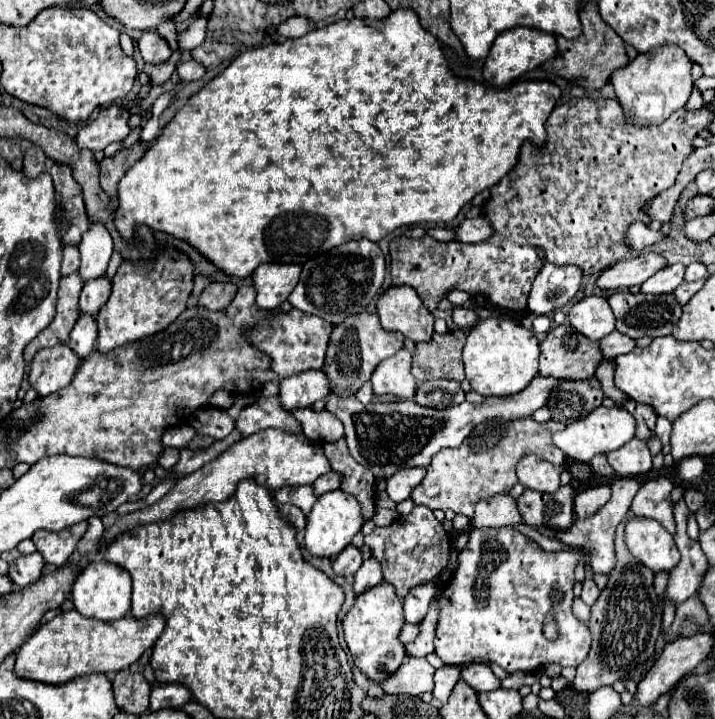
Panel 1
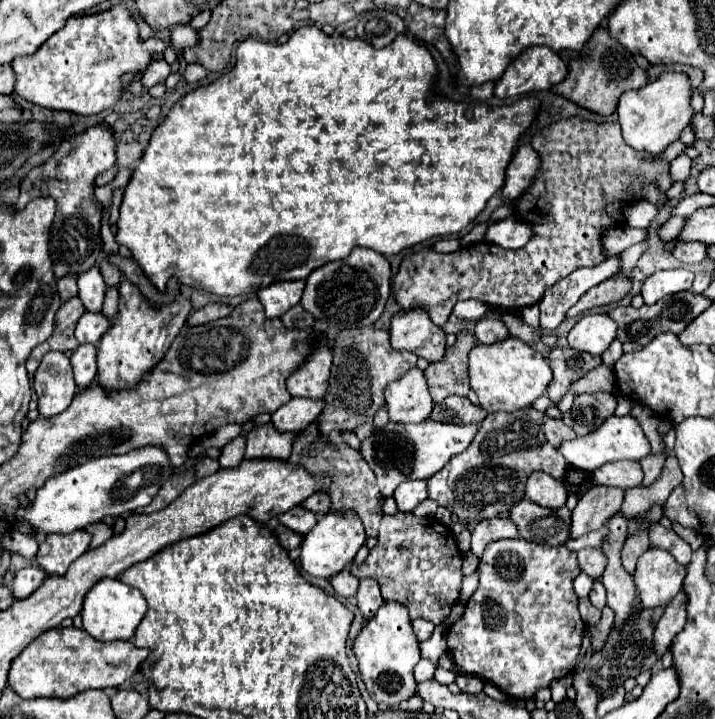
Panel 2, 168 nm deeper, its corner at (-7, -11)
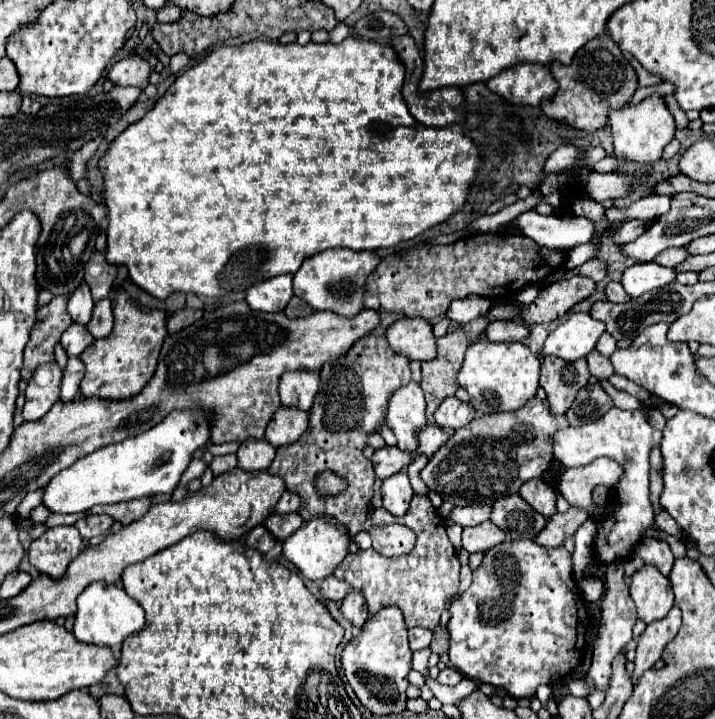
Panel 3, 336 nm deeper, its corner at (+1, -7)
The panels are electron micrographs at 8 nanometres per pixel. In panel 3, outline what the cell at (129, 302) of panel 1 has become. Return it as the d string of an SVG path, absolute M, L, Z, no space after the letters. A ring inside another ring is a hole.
M120 288L114 302L114 330L102 340L94 340L80 360L86 366L86 374L80 384L80 394L84 398L106 398L106 400L126 400L136 396L146 382L152 378L162 342L166 338L166 314L162 310L142 312Z

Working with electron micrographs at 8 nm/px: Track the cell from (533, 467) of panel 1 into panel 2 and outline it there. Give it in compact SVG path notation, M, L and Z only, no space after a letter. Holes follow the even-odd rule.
M532 472L526 482L526 496L528 496L528 484L530 484L530 500L546 506L546 508L560 508L566 504L566 488L562 480L552 478L546 472Z

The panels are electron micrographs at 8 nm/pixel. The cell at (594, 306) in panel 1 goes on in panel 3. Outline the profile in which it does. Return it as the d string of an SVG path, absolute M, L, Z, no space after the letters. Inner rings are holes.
M572 314L546 338L542 356L558 356L566 362L586 358L604 330L604 324L594 320L590 314Z

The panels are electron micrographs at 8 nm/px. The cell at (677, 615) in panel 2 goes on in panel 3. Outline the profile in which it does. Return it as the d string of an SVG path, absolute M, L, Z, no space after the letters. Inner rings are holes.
M672 608L668 616L662 620L656 620L654 624L648 624L642 636L638 638L638 648L636 648L636 658L634 658L634 672L630 676L632 686L638 684L638 678L642 672L650 670L662 656L664 648L668 642L674 640L680 628L680 610Z

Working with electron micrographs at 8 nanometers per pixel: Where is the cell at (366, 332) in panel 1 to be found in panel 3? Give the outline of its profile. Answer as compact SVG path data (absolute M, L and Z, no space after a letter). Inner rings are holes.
M368 334L358 340L346 356L338 362L324 364L320 370L320 390L310 410L310 424L302 440L276 450L276 458L268 468L270 474L280 476L288 492L300 496L298 514L304 520L330 516L346 526L348 536L356 536L360 530L368 530L370 524L370 498L374 484L374 470L370 460L362 454L368 444L368 436L376 434L380 424L386 422L386 410L390 396L410 382L408 360L392 352L384 336ZM320 470L334 470L348 478L348 490L336 498L320 498L314 488L314 476Z

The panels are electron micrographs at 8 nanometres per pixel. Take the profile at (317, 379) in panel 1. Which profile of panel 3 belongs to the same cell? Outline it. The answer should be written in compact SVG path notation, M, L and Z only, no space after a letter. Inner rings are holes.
M278 408L274 420L270 420L266 428L264 440L268 440L274 448L296 442L308 428L308 414L298 412L298 408Z

